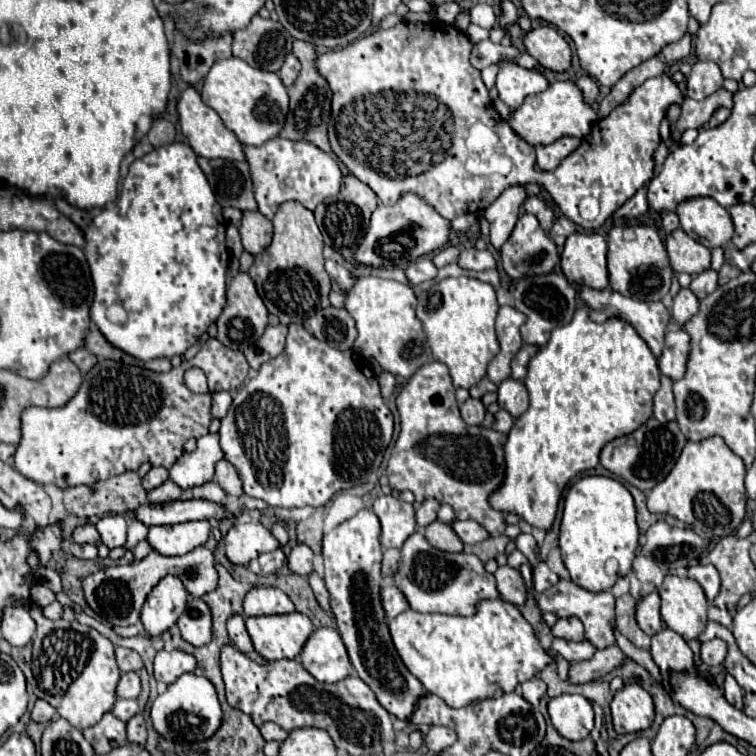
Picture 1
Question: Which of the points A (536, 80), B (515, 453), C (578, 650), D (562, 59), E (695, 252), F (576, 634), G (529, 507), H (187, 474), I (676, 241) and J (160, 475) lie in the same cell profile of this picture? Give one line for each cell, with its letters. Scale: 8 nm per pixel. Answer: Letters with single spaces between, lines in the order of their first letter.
A
B G
C
D
E I
F
H
J

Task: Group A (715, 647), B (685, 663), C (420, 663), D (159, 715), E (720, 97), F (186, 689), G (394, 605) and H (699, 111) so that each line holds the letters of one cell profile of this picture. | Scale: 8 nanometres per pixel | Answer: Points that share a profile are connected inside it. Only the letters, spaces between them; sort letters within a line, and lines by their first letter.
A
B
C
D F
E H
G

